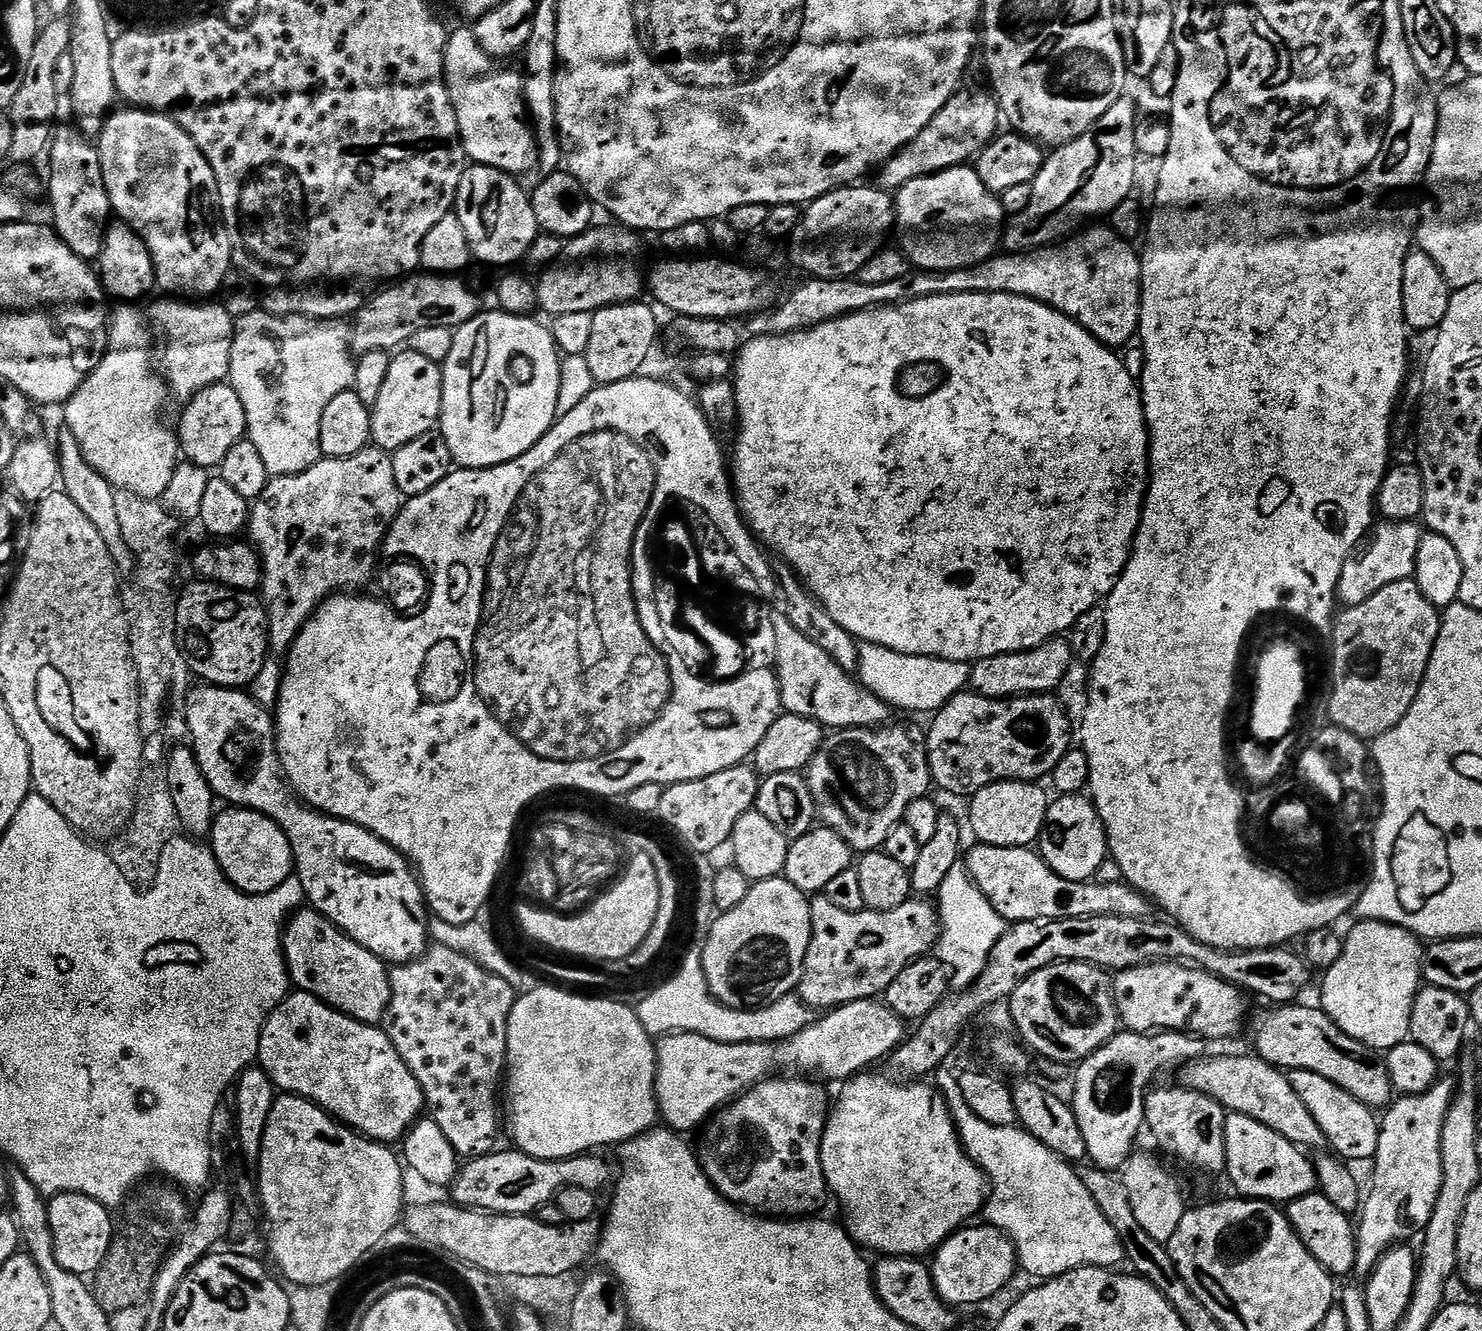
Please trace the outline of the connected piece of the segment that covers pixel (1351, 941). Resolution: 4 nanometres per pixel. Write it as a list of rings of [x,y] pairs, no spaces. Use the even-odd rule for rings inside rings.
[[[1381,920],[1356,922],[1352,933],[1344,936],[1342,958],[1338,958],[1338,962],[1334,962],[1334,966],[1323,973],[1324,985],[1320,988],[1319,1003],[1324,1013],[1346,1034],[1350,1034],[1350,1038],[1362,1042],[1370,1049],[1387,1050],[1405,1043],[1409,1039],[1410,1010],[1414,1006],[1416,993],[1422,987],[1424,949],[1425,945],[1419,936],[1397,924],[1387,924]]]

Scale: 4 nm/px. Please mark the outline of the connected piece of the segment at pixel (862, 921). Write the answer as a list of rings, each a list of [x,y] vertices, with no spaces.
[[[823,894],[811,901],[810,922],[812,937],[804,963],[804,973],[800,979],[798,995],[813,1010],[831,1010],[841,1004],[849,1004],[855,1000],[871,1000],[879,997],[910,966],[921,956],[927,956],[937,947],[940,938],[940,913],[935,903],[924,898],[907,900],[898,910],[889,912],[850,912],[832,905]]]

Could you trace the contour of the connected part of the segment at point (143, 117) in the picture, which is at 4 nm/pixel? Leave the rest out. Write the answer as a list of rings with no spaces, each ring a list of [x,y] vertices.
[[[131,106],[113,111],[104,121],[98,137],[104,185],[112,203],[112,211],[130,225],[146,242],[156,271],[155,287],[172,298],[204,302],[215,297],[228,272],[233,271],[232,243],[220,214],[218,182],[210,162],[198,146],[169,116]]]

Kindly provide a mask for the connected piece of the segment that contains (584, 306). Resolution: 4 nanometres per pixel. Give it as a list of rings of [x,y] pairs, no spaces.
[[[593,226],[588,229],[588,231],[583,232],[580,236],[575,236],[572,240],[567,241],[564,246],[564,252],[560,256],[559,260],[555,261],[547,269],[548,272],[545,274],[541,280],[538,280],[536,284],[536,303],[538,305],[539,311],[542,313],[549,312],[549,317],[555,318],[561,316],[562,314],[582,314],[583,312],[594,313],[600,308],[605,308],[606,306],[614,306],[615,304],[631,304],[633,302],[639,301],[641,299],[640,291],[643,293],[646,288],[646,268],[640,265],[640,240],[641,237],[637,235],[635,231],[625,230],[620,226],[612,226],[616,228],[599,228],[599,226]]]

